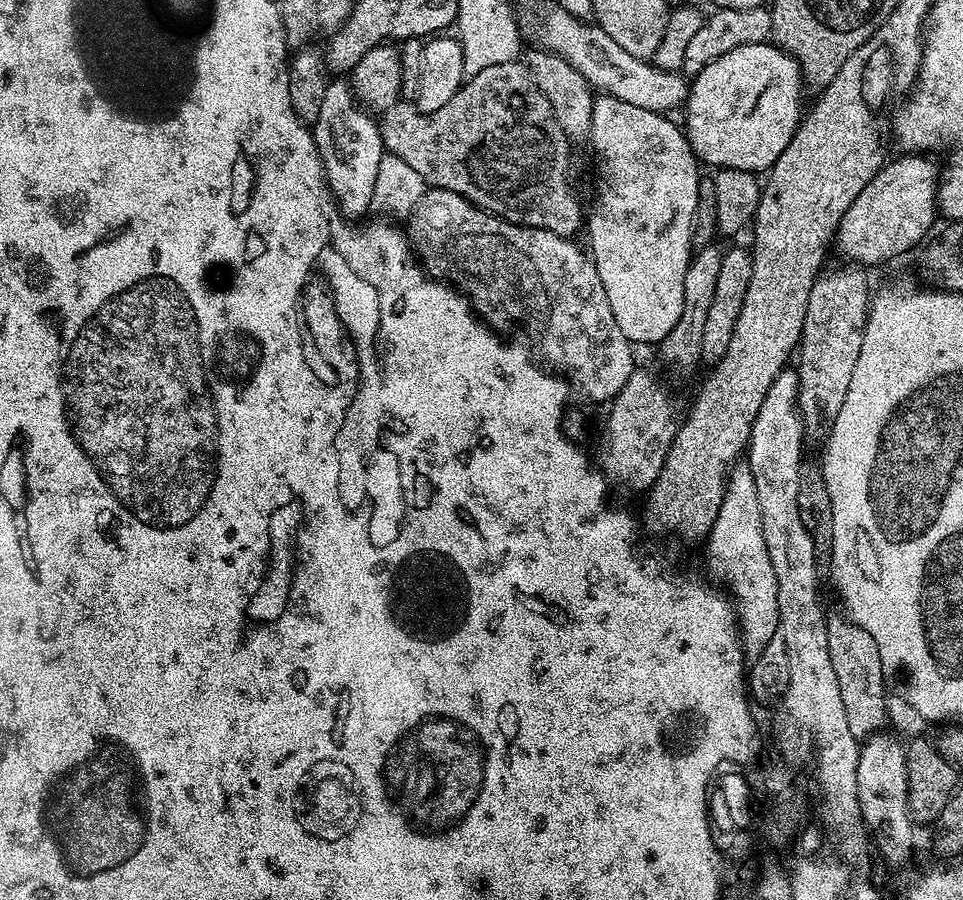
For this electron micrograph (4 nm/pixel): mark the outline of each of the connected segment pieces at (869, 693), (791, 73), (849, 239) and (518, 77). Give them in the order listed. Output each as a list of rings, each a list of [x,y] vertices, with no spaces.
[[[834,614],[828,616],[826,626],[826,642],[830,646],[830,663],[834,666],[834,675],[838,677],[838,691],[842,693],[842,706],[846,706],[846,722],[850,725],[850,734],[858,741],[865,741],[877,732],[885,731],[888,720],[888,708],[884,705],[884,675],[886,669],[882,662],[882,654],[878,654],[878,642],[866,634],[860,626],[848,619],[847,615]]]
[[[772,42],[738,46],[730,50],[730,54],[722,54],[722,58],[710,62],[710,66],[691,77],[683,122],[697,161],[704,166],[709,164],[712,170],[733,168],[757,174],[767,173],[774,162],[778,162],[782,150],[790,146],[790,138],[794,138],[802,119],[800,91],[805,91],[805,88],[799,62]]]
[[[900,154],[897,160],[889,159],[866,190],[854,198],[838,226],[834,241],[835,251],[837,248],[845,261],[869,266],[904,256],[933,231],[932,223],[938,220],[938,164],[936,168],[932,160],[935,159],[924,154]]]
[[[503,62],[465,79],[458,94],[454,94],[442,110],[420,112],[411,99],[401,98],[394,107],[382,113],[378,123],[385,153],[414,166],[428,188],[454,190],[454,194],[462,194],[462,198],[477,208],[493,212],[511,224],[550,230],[565,238],[575,237],[579,228],[581,231],[580,200],[568,181],[573,145],[562,126],[558,126],[558,118],[554,118],[546,94],[538,90],[538,82],[532,77],[527,63]]]

